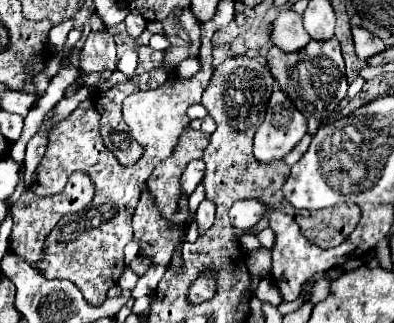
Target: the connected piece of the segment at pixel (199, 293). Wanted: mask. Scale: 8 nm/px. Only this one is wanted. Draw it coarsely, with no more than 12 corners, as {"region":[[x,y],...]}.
{"region":[[211,272],[201,274],[189,290],[189,302],[205,302],[215,294]]}

